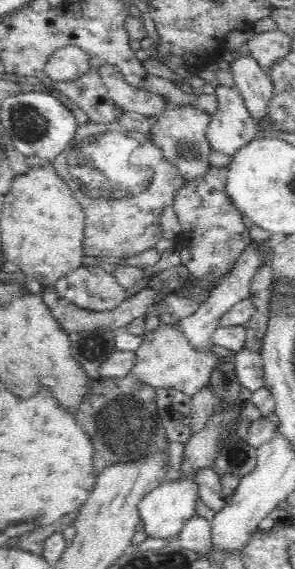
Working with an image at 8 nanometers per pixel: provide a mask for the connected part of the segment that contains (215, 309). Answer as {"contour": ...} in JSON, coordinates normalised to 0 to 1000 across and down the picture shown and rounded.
{"contour":[[[858,429],[837,432],[827,445],[800,459],[790,473],[766,482],[766,489],[753,490],[753,497],[719,511],[719,518],[688,534],[678,534],[678,540],[651,554],[607,562],[600,571],[617,580],[617,587],[631,591],[631,598],[637,598],[637,605],[644,605],[651,615],[664,619],[705,619],[712,615],[715,608],[722,608],[719,589],[739,578],[746,555],[756,555],[786,536],[844,522],[854,485],[888,460],[892,448],[864,443]]]}

